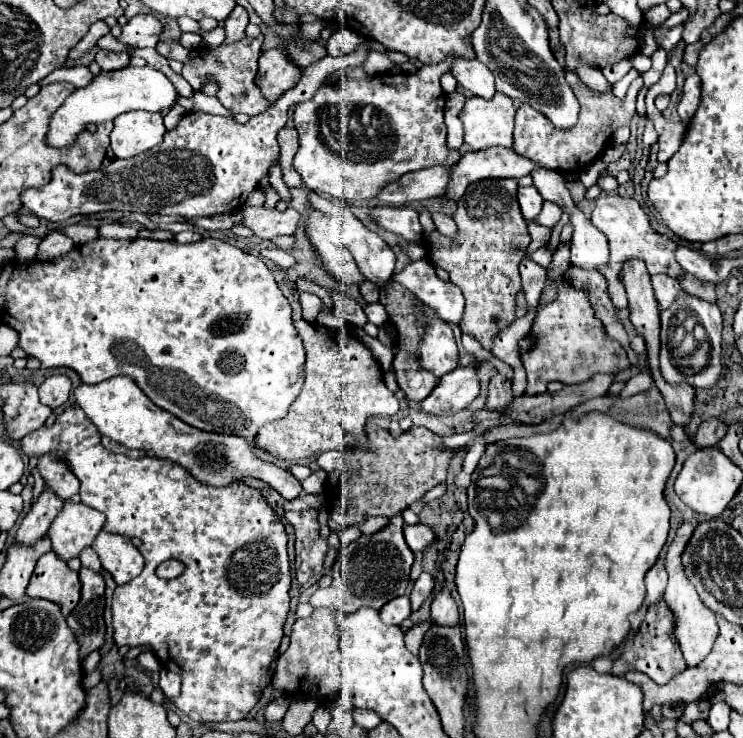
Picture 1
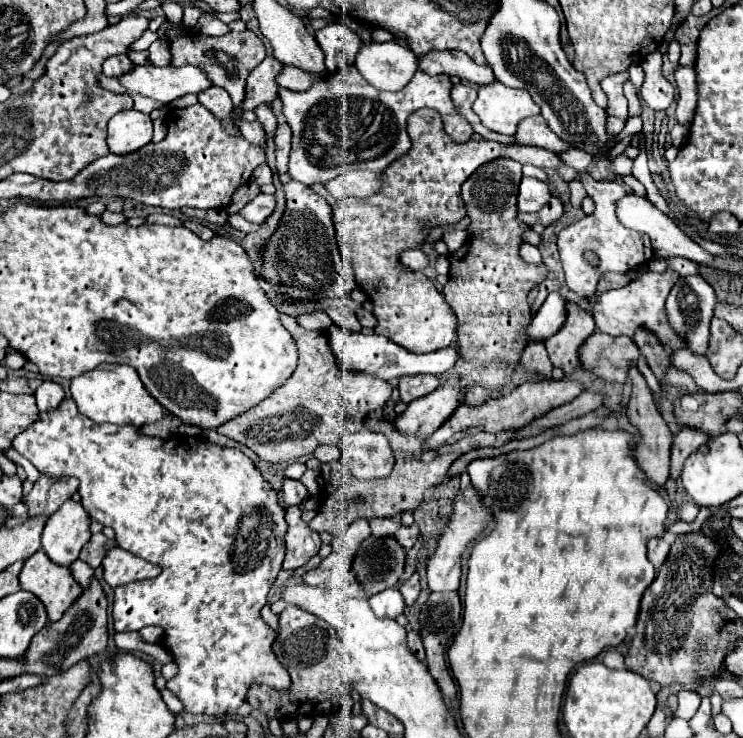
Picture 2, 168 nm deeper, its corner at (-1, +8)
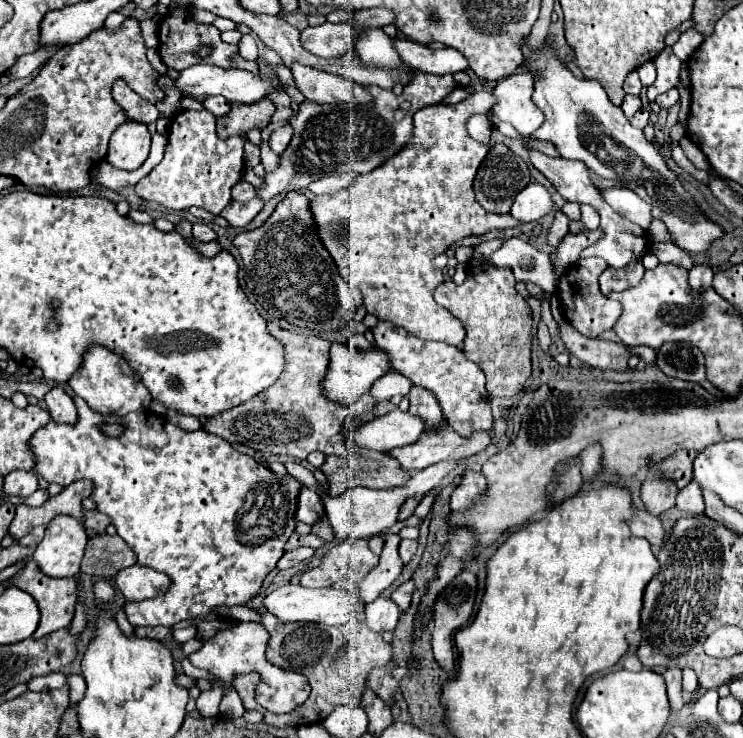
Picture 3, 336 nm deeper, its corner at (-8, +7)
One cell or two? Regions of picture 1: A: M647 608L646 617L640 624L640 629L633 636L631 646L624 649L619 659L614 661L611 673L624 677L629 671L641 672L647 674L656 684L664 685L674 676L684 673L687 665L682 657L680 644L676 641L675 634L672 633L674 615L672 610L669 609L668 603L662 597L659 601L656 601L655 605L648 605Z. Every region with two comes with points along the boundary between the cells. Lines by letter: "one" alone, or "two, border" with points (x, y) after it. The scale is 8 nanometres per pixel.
A: one

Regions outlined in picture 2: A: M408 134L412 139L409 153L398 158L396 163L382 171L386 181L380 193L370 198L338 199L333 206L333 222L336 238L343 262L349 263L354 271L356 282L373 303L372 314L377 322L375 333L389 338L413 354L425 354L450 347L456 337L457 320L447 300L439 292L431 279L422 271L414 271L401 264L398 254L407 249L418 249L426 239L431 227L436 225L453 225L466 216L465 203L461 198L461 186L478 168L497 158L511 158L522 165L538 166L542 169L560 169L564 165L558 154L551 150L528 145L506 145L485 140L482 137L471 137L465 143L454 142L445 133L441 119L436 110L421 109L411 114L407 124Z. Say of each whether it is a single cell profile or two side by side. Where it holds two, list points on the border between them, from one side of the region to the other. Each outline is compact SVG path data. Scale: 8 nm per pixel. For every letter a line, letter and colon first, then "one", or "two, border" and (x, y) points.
A: one

